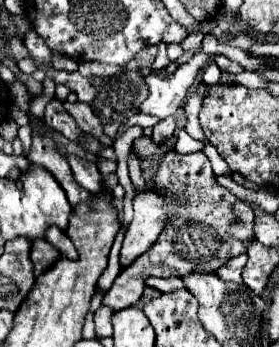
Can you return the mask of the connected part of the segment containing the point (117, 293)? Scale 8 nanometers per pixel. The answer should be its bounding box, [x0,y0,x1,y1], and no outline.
[102,151,254,311]

